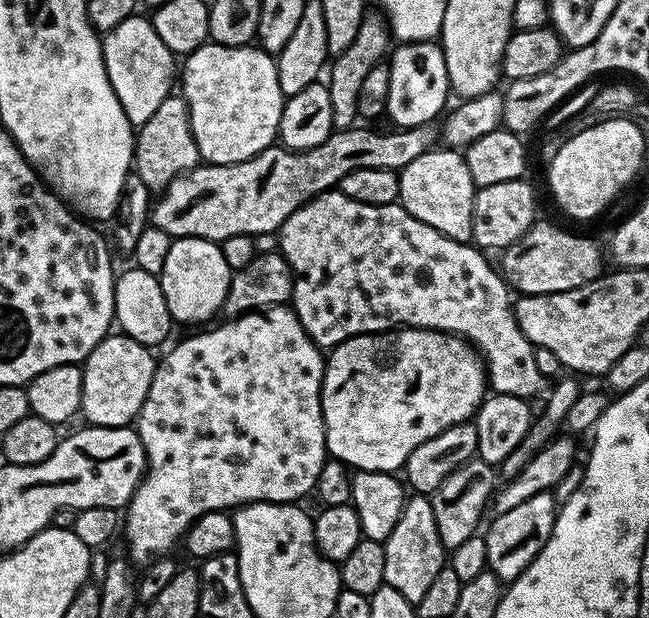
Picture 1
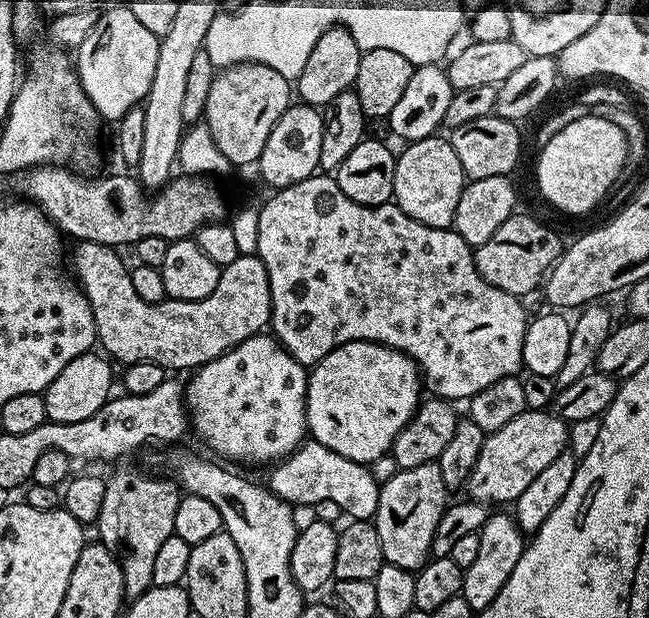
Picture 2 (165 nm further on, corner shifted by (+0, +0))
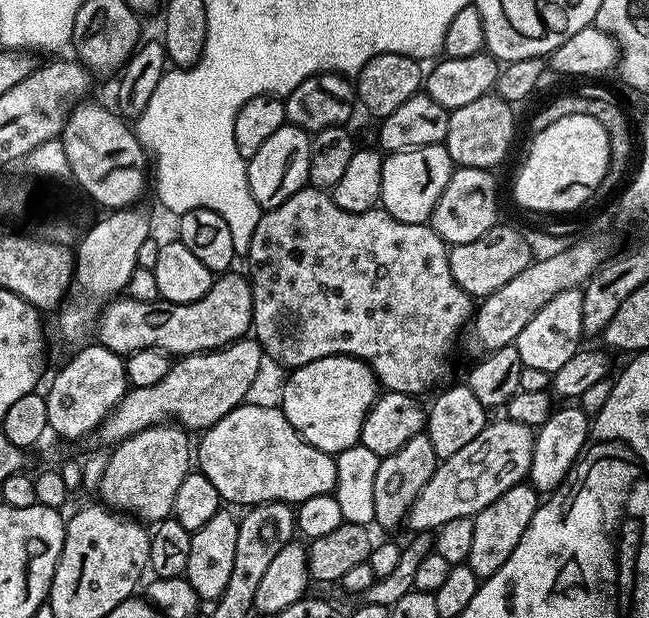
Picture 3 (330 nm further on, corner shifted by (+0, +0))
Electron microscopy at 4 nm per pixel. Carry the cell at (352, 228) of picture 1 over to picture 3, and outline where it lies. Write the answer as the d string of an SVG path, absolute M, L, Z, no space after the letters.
M305 186L299 188L282 206L269 208L261 215L258 227L254 229L254 238L250 238L250 250L246 257L248 269L246 275L252 281L252 326L251 335L260 344L265 357L269 361L277 360L284 370L301 368L310 362L318 362L318 358L327 356L356 356L364 360L372 368L377 381L387 391L401 392L407 396L419 397L420 392L432 388L436 384L436 356L444 356L452 339L460 332L460 327L467 325L474 315L474 300L454 282L454 274L450 274L448 261L449 245L428 224L407 224L398 222L389 212L373 210L370 212L351 212L342 210L332 200L327 191Z

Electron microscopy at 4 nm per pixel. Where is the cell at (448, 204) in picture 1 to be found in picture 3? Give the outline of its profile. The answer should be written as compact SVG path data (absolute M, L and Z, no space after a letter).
M427 144L421 148L407 148L401 152L390 152L384 156L382 166L382 194L380 204L398 222L428 224L434 206L450 182L454 165L444 144Z

